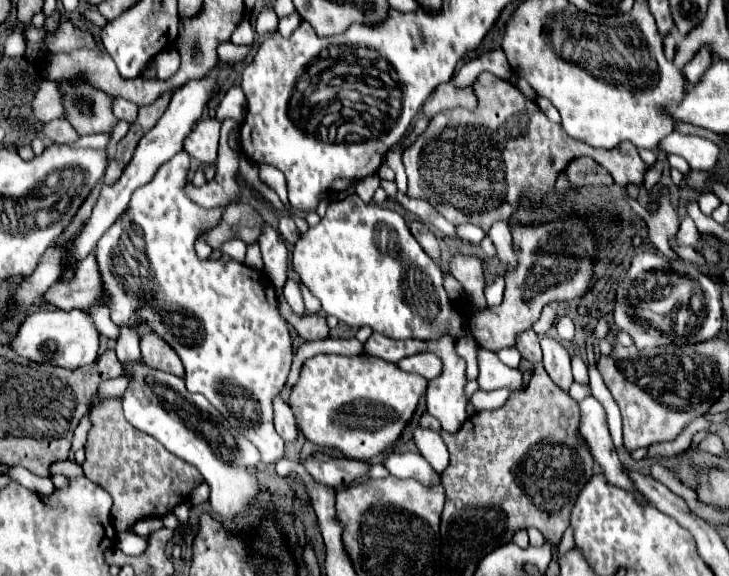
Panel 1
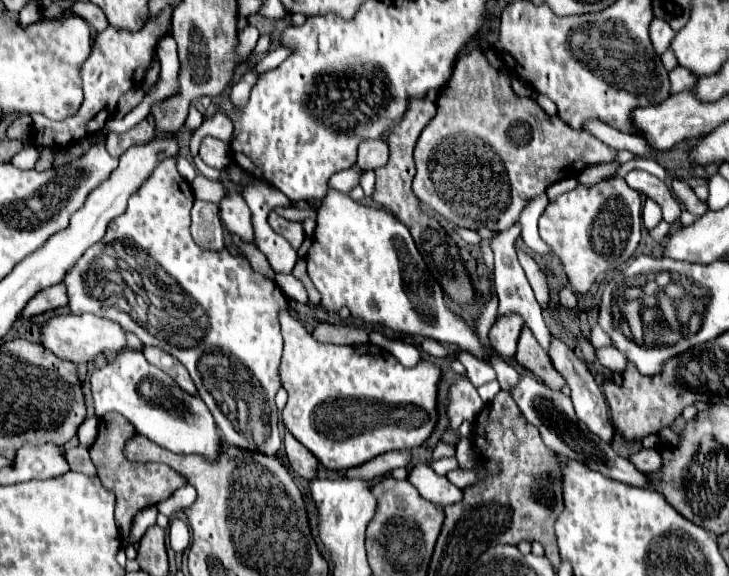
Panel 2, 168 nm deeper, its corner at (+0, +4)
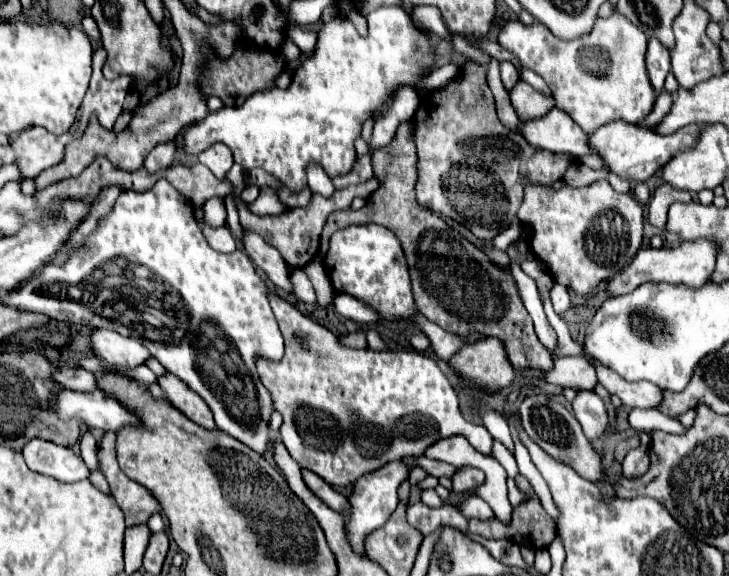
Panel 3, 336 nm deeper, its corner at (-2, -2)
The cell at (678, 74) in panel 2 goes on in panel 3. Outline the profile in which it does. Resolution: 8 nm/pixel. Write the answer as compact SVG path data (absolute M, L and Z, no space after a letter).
M662 90L662 92L658 94L658 98L656 98L652 116L648 116L646 120L642 120L640 124L644 124L644 126L654 124L654 126L656 126L656 122L660 122L664 116L668 116L668 112L670 112L670 108L672 108L672 102L674 102L674 96L672 96L670 92L666 92L666 90Z

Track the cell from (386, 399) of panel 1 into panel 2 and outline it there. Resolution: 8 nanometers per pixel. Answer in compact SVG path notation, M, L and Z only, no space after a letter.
M288 310L280 314L284 330L284 356L278 368L282 388L288 392L288 404L282 412L284 428L306 446L320 464L328 470L344 472L356 468L378 454L390 450L410 450L424 444L438 424L438 384L442 370L430 360L420 360L414 368L404 368L388 350L374 344L362 346L336 346L320 344L304 328L302 322L292 318Z

